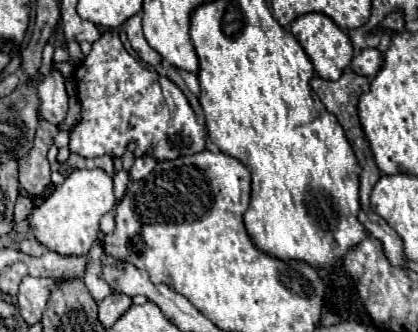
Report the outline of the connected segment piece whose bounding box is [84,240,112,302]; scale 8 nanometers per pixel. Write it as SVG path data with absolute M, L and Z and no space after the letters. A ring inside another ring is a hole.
M98 240L90 248L90 254L88 256L90 256L90 262L88 262L88 270L86 270L84 282L86 282L86 288L92 294L92 298L96 302L100 302L106 296L110 296L112 290L110 290L110 286L100 276L100 256L102 256L102 248L100 248L100 242Z

